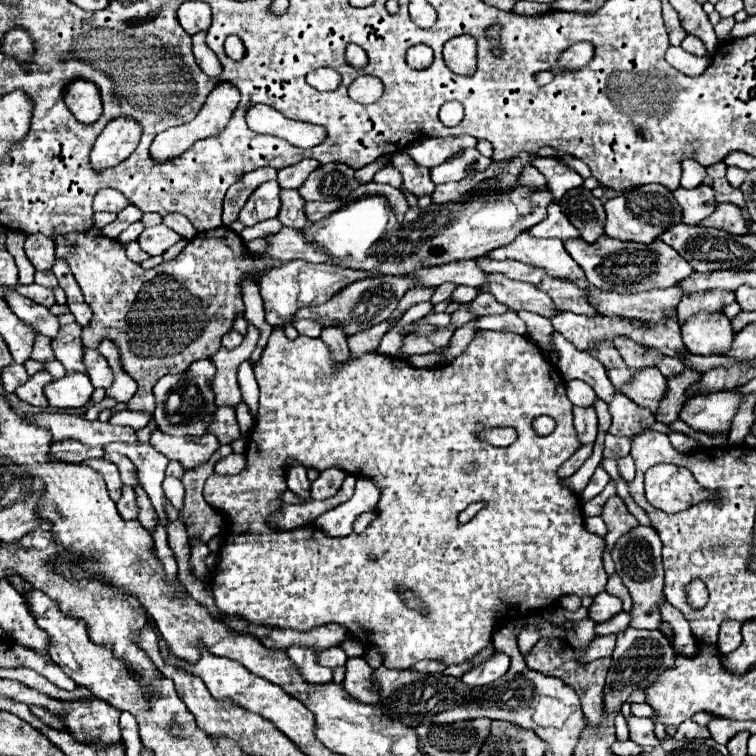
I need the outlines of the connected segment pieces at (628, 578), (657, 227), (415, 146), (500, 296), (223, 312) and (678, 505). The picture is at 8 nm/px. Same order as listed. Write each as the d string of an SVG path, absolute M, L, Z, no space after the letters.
M638 525L626 535L622 535L612 549L612 561L616 563L616 573L620 575L622 583L628 587L632 597L630 627L634 629L658 629L662 623L662 617L658 613L658 601L664 599L664 593L662 593L664 568L660 557L662 547L662 541L652 527Z
M658 183L642 185L636 189L624 191L614 199L608 199L604 203L604 211L606 211L604 233L608 237L620 239L620 241L638 241L638 243L652 243L660 233L678 225L680 217L682 217L680 205L674 199L672 191L668 191L666 187L662 187Z
M458 135L458 137L438 137L438 139L422 139L414 141L408 149L410 157L422 165L422 167L436 167L450 159L452 155L460 153L466 147L476 147L478 139L470 135Z
M504 275L488 277L488 281L482 287L478 287L478 291L492 293L496 297L496 301L504 303L512 311L526 309L526 311L538 313L542 317L558 315L558 311L552 309L552 299L544 291L536 289L530 283L506 279Z
M218 227L212 231L198 233L192 241L188 241L184 251L176 259L166 261L150 271L130 261L120 241L104 235L92 235L82 231L82 233L72 233L70 237L54 235L52 239L56 243L56 257L68 263L88 305L94 311L94 319L90 321L88 327L82 329L84 347L98 349L102 339L114 341L114 345L120 349L120 357L126 373L134 377L138 383L136 395L128 401L130 411L154 413L156 401L154 401L152 387L160 377L168 373L184 373L194 361L214 357L214 353L220 349L220 339L232 329L236 317L244 313L240 283L258 281L268 269L278 265L278 261L274 261L272 257L266 257L266 261L260 261L258 255L252 255L246 249L242 237L234 233L230 227Z
M673 464L648 469L644 473L644 489L648 502L664 513L678 513L714 497L708 489L698 485L688 469Z

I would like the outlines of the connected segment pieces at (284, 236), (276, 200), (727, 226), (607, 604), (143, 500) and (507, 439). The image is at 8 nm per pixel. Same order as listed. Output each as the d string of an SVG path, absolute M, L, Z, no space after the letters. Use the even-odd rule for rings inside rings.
M282 227L278 235L266 237L268 245L268 255L272 255L278 261L292 261L292 259L304 259L310 263L326 263L330 257L324 253L320 247L308 243L304 239L304 233L298 229L288 229Z
M266 181L262 183L246 201L242 213L240 213L240 221L250 227L256 225L260 221L272 219L278 215L280 211L280 187L278 181Z
M732 203L716 205L714 213L710 217L706 217L704 221L700 221L700 225L702 227L716 227L716 229L722 229L722 231L732 233L732 235L748 233L748 227L746 227L746 221L742 217L740 207L736 207Z
M602 591L592 599L592 605L588 607L588 617L594 623L602 623L602 621L608 621L610 617L614 617L620 611L622 611L622 601L614 595Z
M134 487L136 495L138 495L138 507L140 507L140 515L138 515L138 521L148 529L148 531L154 531L156 525L158 525L158 515L148 499L148 495L144 493L142 487Z
M496 427L496 429L484 429L480 433L480 439L482 441L488 441L490 445L496 445L496 447L506 447L506 445L512 445L516 441L516 431L510 429L510 427Z

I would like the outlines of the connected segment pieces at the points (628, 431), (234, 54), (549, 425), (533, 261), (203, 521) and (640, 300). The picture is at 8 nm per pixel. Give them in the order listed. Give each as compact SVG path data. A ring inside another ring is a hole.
M616 393L610 403L612 427L610 433L616 437L634 437L636 433L648 429L656 419L650 409L644 409L630 401L626 395Z
M228 37L226 43L224 43L224 51L234 61L238 61L238 59L244 57L244 45L242 45L242 41L238 37Z
M540 416L534 419L533 428L536 429L536 433L540 435L550 435L555 429L555 421L548 416Z
M520 233L520 237L516 237L510 245L494 249L488 253L488 257L516 259L526 265L544 269L550 277L570 281L578 287L588 287L584 271L580 265L576 265L576 261L572 261L560 239L538 239L530 233Z
M192 469L186 471L182 477L184 489L186 489L186 499L184 499L184 521L188 527L188 535L190 537L198 537L204 543L208 543L214 535L218 535L222 531L224 519L220 517L220 513L216 513L216 509L212 509L204 497L202 497L202 487L204 483L200 483L202 471L200 469Z
M678 287L672 289L652 289L642 293L608 293L600 289L592 289L588 295L588 303L600 315L620 315L628 319L640 321L660 321L676 311L676 305L684 297L684 291Z

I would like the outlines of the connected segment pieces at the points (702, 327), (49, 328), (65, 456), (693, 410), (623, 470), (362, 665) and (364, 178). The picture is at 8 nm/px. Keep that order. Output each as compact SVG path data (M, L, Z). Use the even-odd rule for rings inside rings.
M700 311L680 325L682 343L694 355L718 355L730 349L734 331L724 313Z
M4 289L4 299L6 299L6 303L10 305L10 309L12 309L22 321L26 321L28 325L32 325L40 335L46 335L46 337L50 337L50 339L56 337L56 333L58 333L58 329L60 329L60 323L58 323L58 317L52 315L46 307L32 303L32 301L28 301L26 297L20 297L20 295L16 295L16 293L10 291L10 289Z
M64 439L64 441L60 441L60 443L56 441L52 445L52 457L56 457L58 461L66 461L66 463L82 463L86 459L103 457L104 453L104 447L88 447L88 445L80 443L78 439Z
M728 391L690 397L680 411L680 419L696 431L706 431L710 435L728 433L740 401L742 395Z
M626 455L626 457L622 457L622 459L618 459L618 471L620 471L620 475L626 479L626 481L632 481L632 477L634 477L634 461L632 461L632 457L630 455Z
M364 657L348 659L346 661L346 679L344 689L364 703L380 703L380 693L376 691L376 685L372 681L374 669L366 663Z
M370 163L370 165L366 165L366 167L362 167L362 169L356 171L356 179L358 179L362 185L366 185L366 183L372 181L372 177L374 177L374 173L376 173L378 169L380 169L380 163Z

